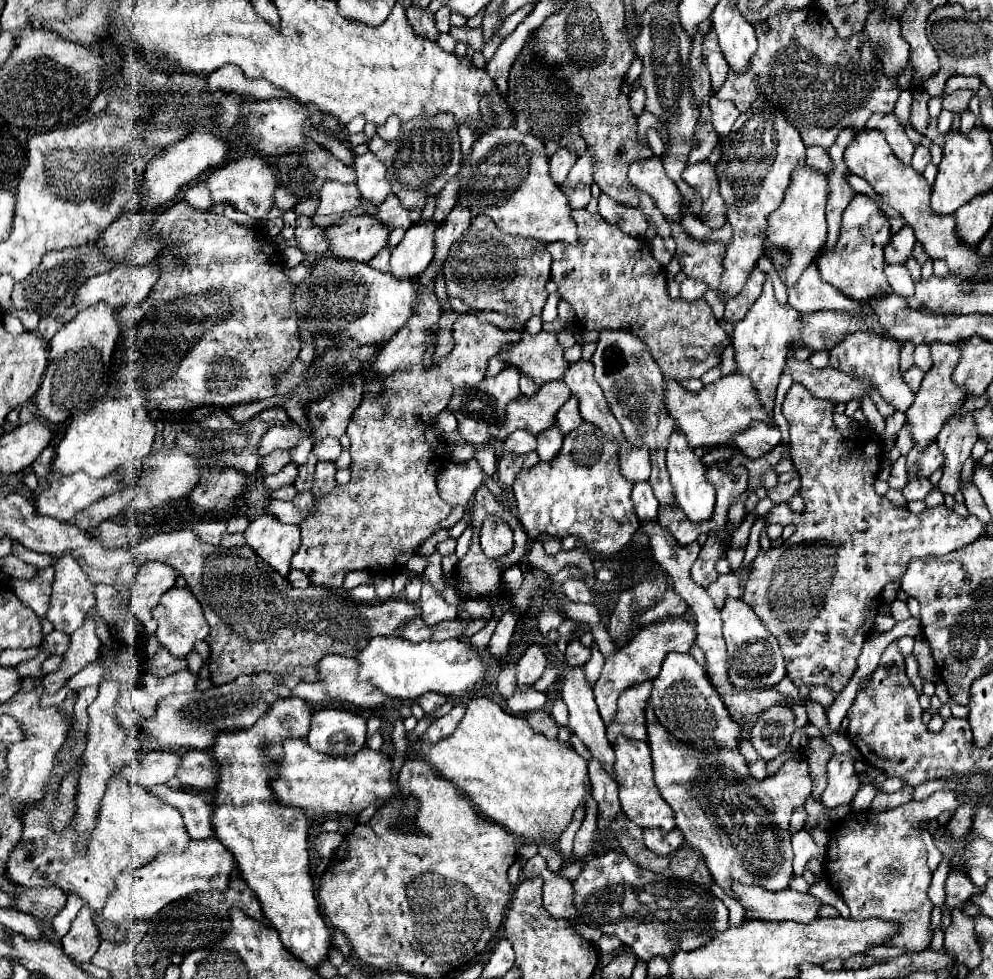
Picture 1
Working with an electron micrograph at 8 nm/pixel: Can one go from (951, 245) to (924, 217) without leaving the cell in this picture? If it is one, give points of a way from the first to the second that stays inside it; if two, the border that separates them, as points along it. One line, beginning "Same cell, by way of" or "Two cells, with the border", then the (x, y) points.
Same cell, by way of (938, 234)

